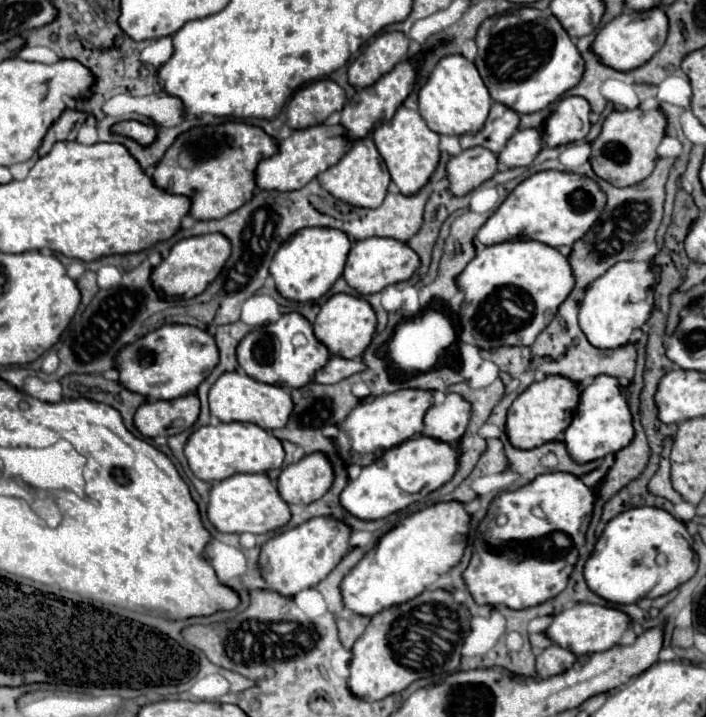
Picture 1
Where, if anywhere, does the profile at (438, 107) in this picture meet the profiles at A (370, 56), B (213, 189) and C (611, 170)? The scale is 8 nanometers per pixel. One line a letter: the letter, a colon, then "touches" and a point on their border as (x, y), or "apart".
A: apart
B: apart
C: apart

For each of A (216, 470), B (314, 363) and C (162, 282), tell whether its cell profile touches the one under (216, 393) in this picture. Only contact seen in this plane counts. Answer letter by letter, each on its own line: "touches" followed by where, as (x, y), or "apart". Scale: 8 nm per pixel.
A: touches (246, 422)
B: touches (262, 381)
C: apart

